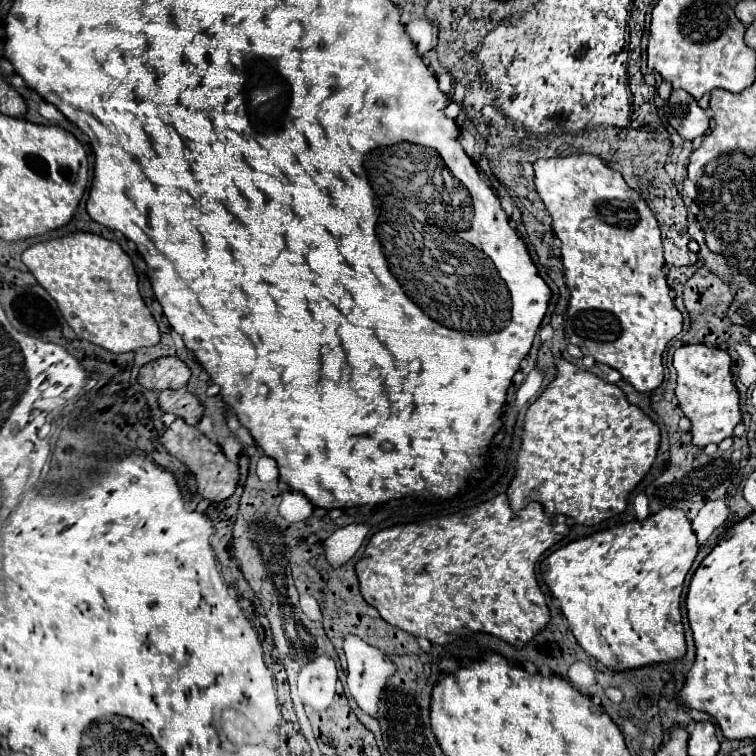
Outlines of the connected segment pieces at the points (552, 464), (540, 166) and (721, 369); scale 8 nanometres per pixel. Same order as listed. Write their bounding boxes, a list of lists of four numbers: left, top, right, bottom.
[[508,359,660,525],[534,155,682,391],[674,345,742,447]]

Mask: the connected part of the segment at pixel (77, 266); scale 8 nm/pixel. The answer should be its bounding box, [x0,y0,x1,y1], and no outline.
[22,233,158,353]

